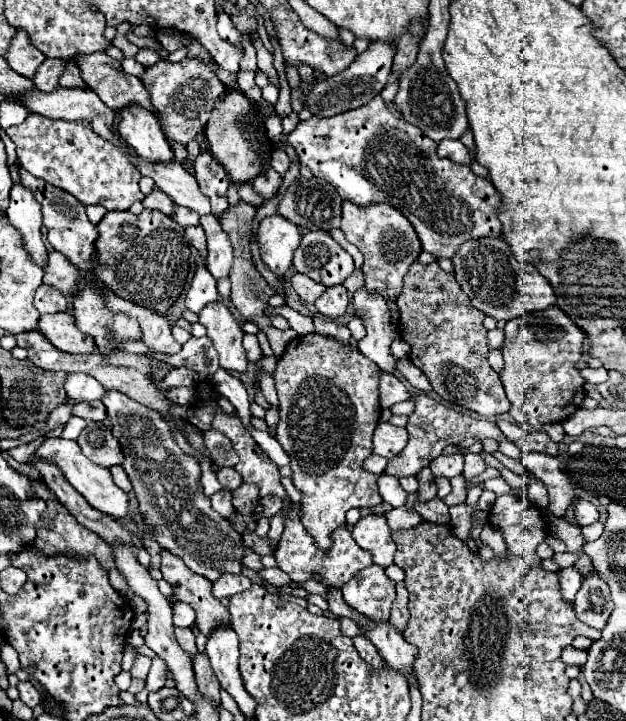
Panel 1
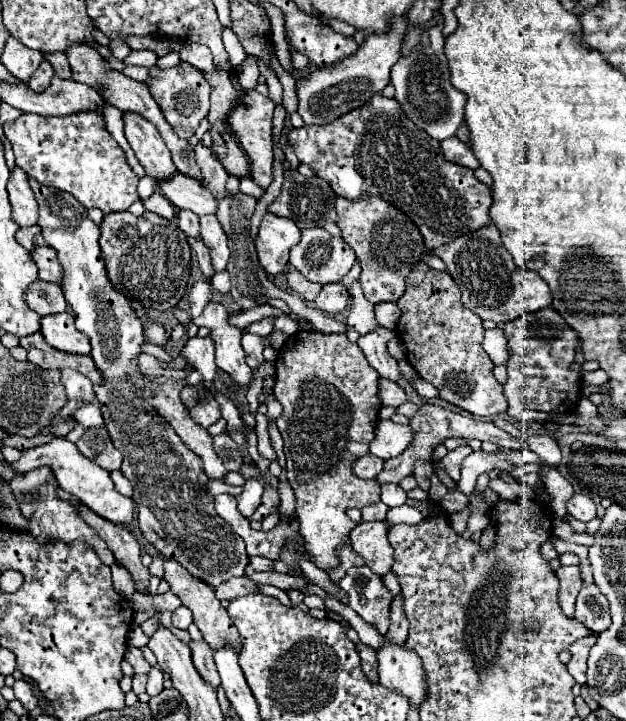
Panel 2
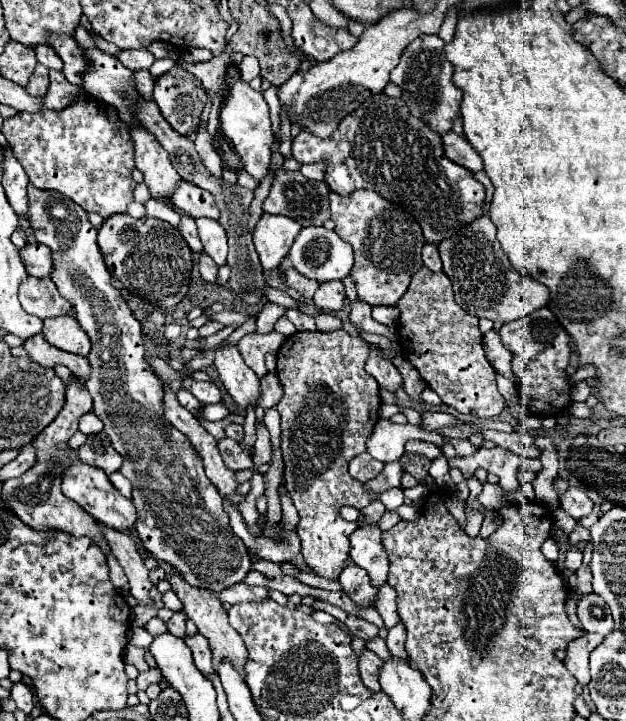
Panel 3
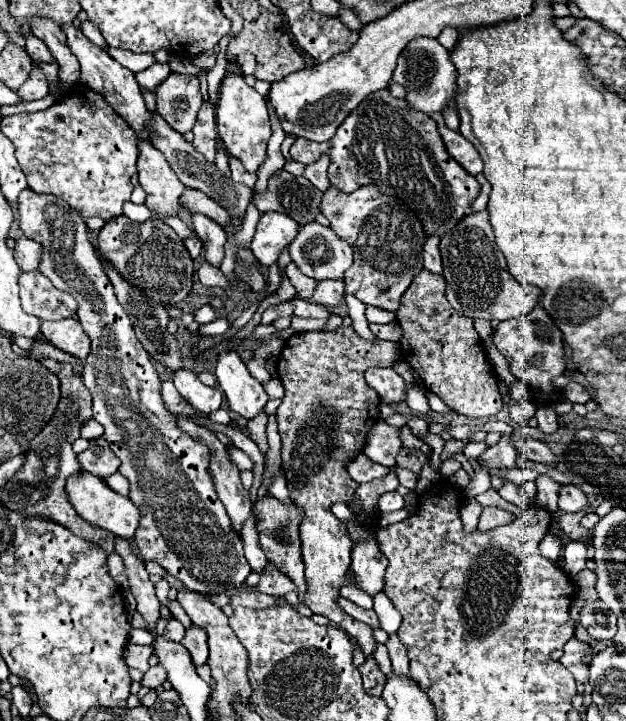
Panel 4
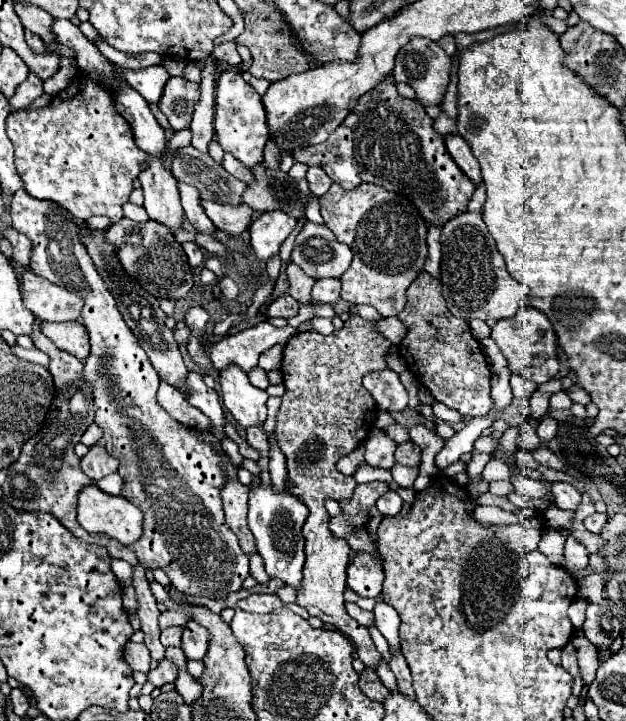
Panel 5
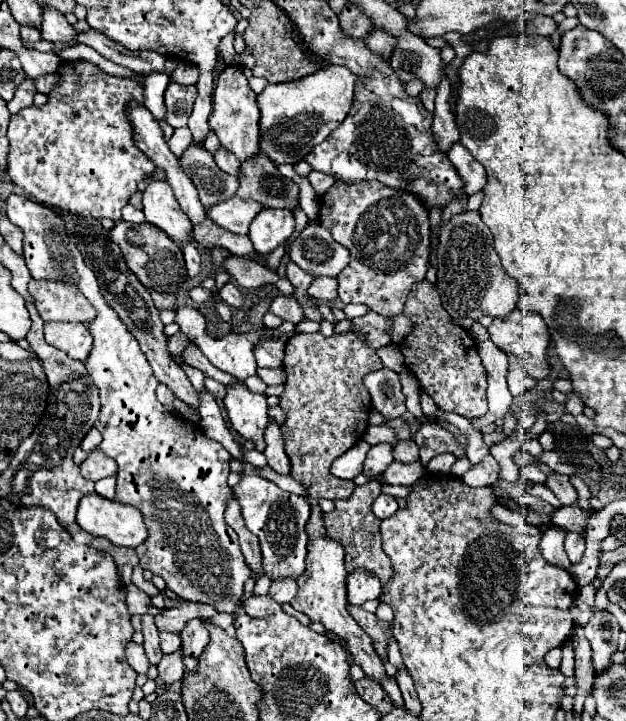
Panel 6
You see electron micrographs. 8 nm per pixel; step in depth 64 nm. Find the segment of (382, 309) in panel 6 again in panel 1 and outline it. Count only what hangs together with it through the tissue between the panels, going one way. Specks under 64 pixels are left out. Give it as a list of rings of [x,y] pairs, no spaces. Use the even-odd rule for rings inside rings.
[[[348,200],[342,204],[342,232],[348,242],[360,248],[364,254],[364,280],[366,288],[380,292],[384,298],[396,298],[402,290],[402,278],[408,272],[408,268],[416,262],[418,254],[422,252],[420,240],[408,222],[408,218],[402,216],[396,208],[388,204],[372,204],[368,208],[356,206]]]

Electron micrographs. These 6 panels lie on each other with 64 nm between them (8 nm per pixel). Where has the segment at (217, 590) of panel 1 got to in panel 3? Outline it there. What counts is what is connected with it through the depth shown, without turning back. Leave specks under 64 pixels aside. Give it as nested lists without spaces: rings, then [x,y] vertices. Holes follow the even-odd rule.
[[[238,582],[230,588],[224,588],[218,598],[220,602],[226,602],[226,604],[238,604],[238,602],[244,602],[244,600],[264,600],[268,596],[268,590],[262,588],[262,586],[250,586],[246,582]]]

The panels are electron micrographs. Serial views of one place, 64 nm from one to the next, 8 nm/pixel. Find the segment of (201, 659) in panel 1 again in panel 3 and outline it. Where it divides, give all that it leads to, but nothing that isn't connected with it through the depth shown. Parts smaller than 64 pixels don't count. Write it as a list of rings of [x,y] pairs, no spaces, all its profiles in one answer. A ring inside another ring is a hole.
[[[196,634],[196,636],[186,636],[184,642],[190,646],[190,650],[192,650],[192,654],[194,654],[194,664],[196,664],[196,668],[198,668],[202,674],[206,674],[206,676],[216,674],[208,640],[206,640],[202,634]]]

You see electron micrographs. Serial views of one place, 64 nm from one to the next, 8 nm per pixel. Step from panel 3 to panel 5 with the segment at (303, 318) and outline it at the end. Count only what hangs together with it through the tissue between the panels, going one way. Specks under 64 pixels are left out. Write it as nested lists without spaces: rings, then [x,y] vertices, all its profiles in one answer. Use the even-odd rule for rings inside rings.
[[[312,318],[310,326],[312,326],[312,330],[316,330],[320,334],[332,334],[334,332],[332,320],[328,320],[328,318]]]

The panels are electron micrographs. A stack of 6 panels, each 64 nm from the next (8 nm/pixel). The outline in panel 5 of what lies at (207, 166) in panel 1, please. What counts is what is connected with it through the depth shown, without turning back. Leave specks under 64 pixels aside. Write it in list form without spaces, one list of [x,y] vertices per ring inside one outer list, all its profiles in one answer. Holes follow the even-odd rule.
[[[206,66],[202,70],[202,84],[200,84],[202,96],[196,104],[194,118],[190,124],[192,130],[192,146],[200,152],[208,152],[208,144],[214,140],[214,66]]]

